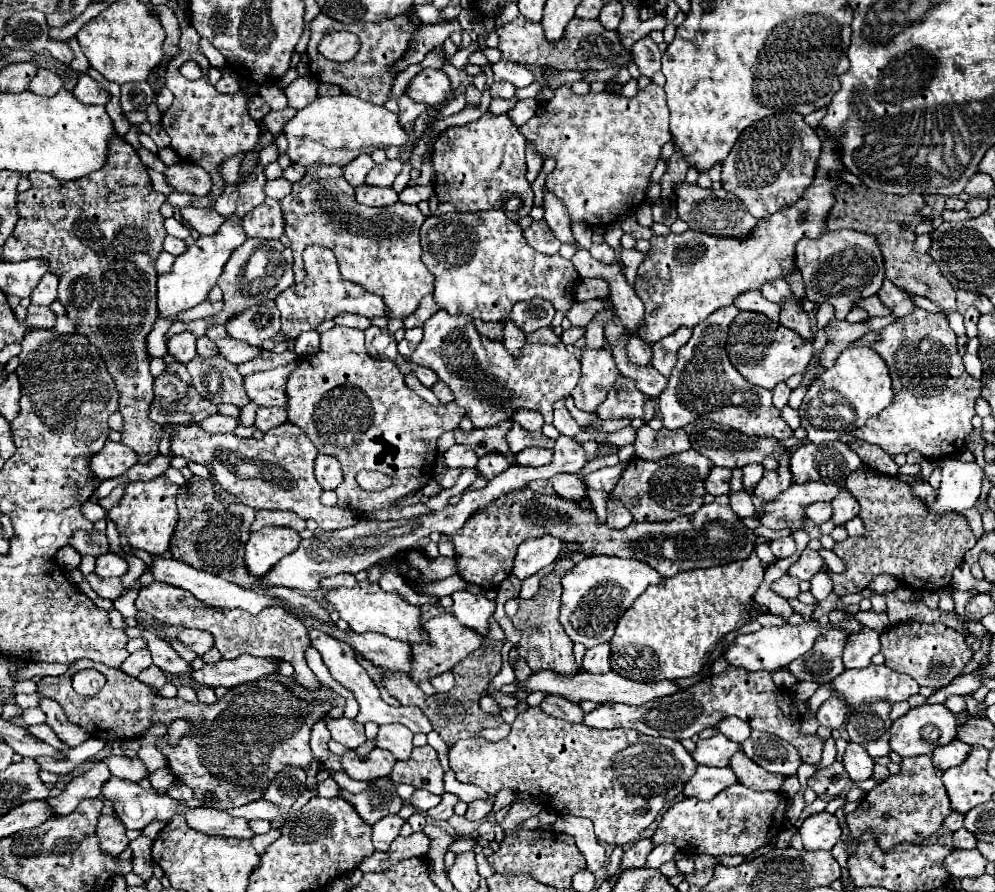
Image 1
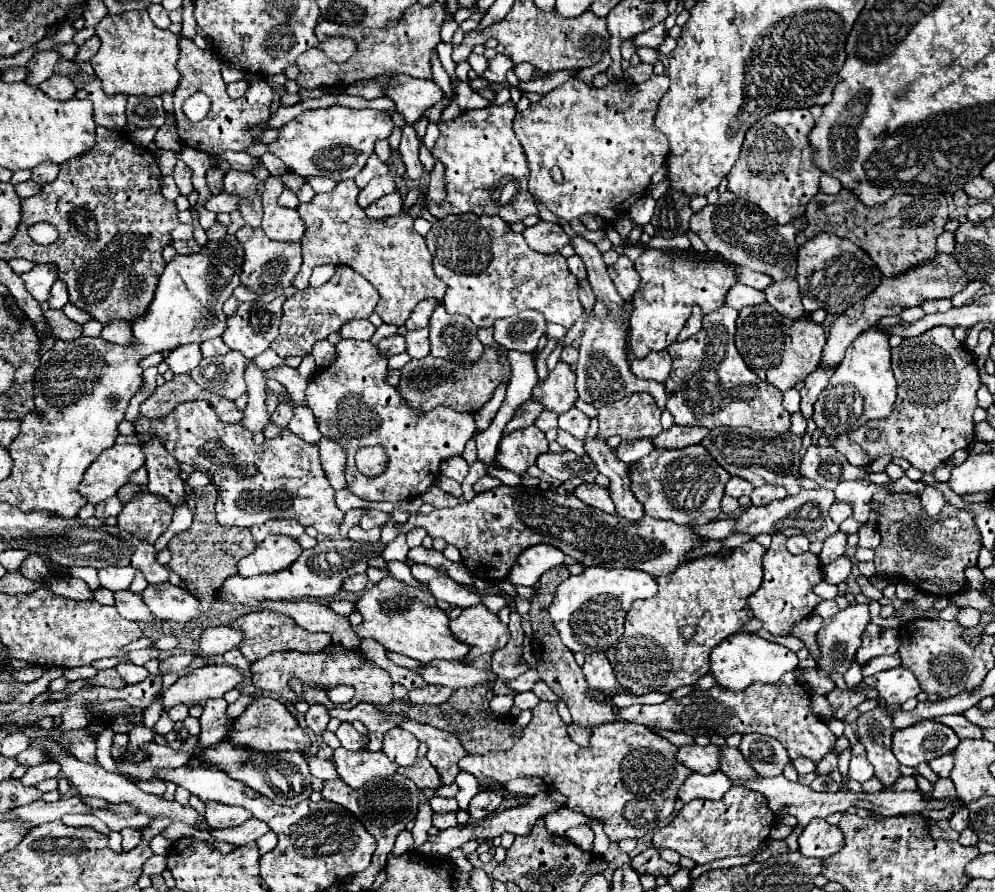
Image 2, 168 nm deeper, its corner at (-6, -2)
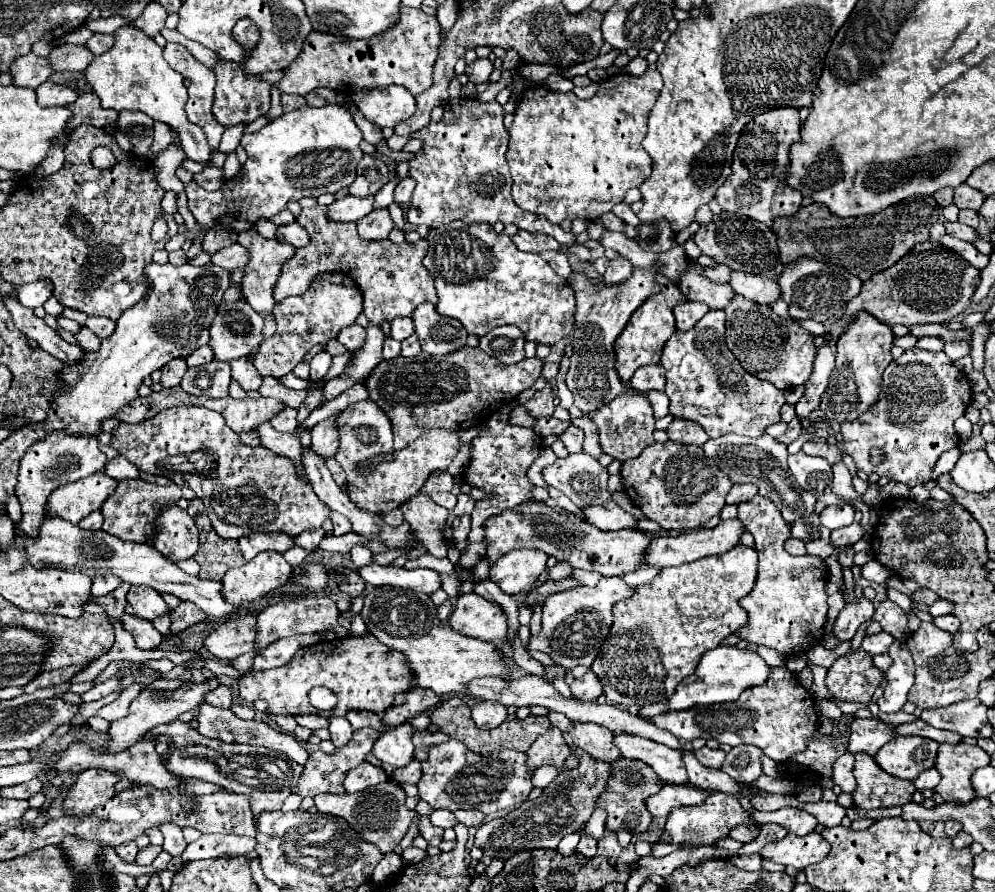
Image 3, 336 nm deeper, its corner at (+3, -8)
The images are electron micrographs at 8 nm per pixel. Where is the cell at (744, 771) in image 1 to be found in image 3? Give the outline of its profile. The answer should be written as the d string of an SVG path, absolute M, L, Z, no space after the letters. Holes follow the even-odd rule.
M701 747L699 751L695 751L695 757L699 759L701 765L711 767L711 769L721 769L723 761L725 761L725 751L723 749L709 749L709 747Z

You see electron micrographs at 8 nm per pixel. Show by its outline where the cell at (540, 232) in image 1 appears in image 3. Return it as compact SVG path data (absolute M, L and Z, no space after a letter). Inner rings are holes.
M519 231L513 237L513 243L517 245L519 251L535 253L535 255L541 255L545 251L551 251L551 249L559 249L561 247L553 237L549 237L545 233L527 233L527 231Z

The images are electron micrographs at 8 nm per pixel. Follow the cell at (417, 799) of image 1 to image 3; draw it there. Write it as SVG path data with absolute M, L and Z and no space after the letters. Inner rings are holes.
M433 809L433 813L429 815L429 819L431 819L431 823L433 823L433 825L443 827L443 829L453 827L453 825L457 823L455 815L453 815L449 809Z

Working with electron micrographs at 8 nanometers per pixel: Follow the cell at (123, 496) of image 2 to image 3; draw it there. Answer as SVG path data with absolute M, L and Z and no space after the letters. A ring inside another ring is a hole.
M131 479L131 481L119 481L115 493L103 503L101 513L105 517L103 531L123 539L123 541L151 541L153 537L153 517L157 517L157 509L165 505L165 501L177 503L182 497L181 487L169 485L159 487L155 483L147 483L143 479Z

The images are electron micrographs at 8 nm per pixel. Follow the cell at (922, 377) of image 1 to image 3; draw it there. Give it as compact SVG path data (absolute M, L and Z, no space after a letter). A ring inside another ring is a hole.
M919 347L907 349L885 369L877 405L869 409L865 417L841 425L845 453L849 453L855 467L867 475L885 475L889 479L903 481L909 487L923 485L931 479L931 471L939 455L959 445L959 435L955 433L953 423L965 413L969 403L971 383L943 351L933 353ZM871 447L883 451L883 461L879 465L871 463Z

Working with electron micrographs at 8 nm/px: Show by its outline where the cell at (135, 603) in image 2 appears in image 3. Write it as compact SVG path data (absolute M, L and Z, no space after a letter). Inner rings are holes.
M125 613L121 617L121 623L133 635L133 639L135 639L139 649L157 649L161 645L163 637L161 637L161 633L149 621Z

